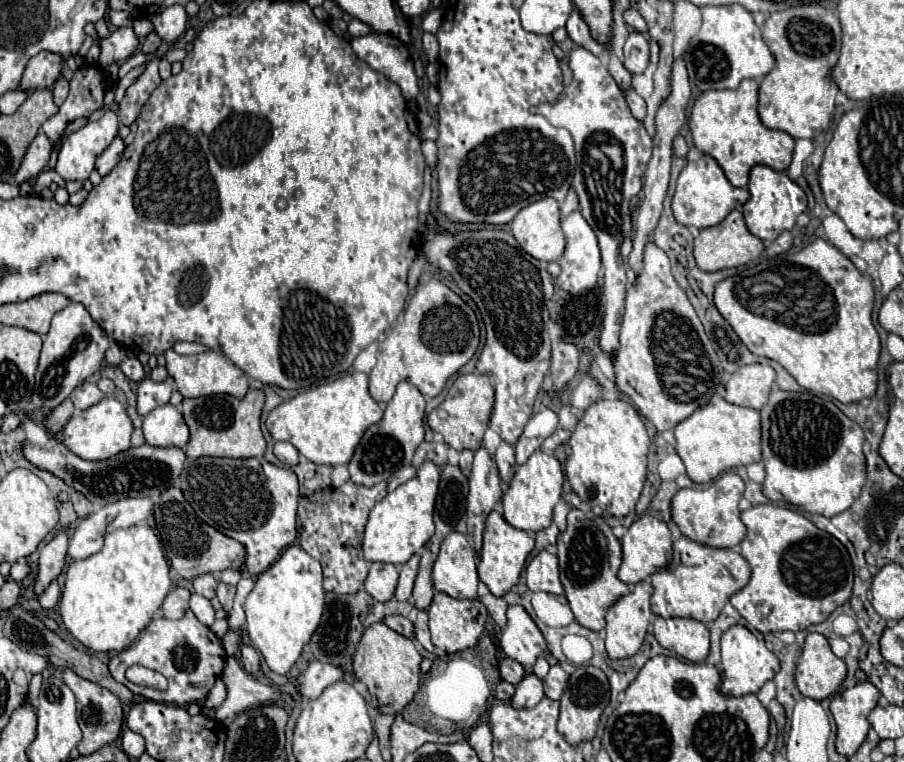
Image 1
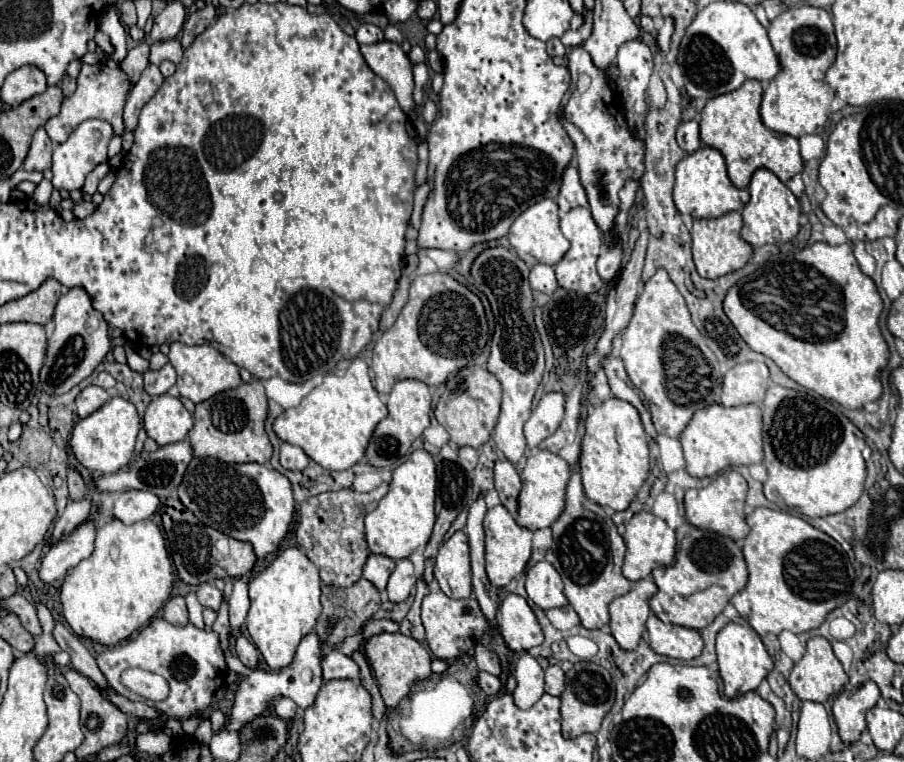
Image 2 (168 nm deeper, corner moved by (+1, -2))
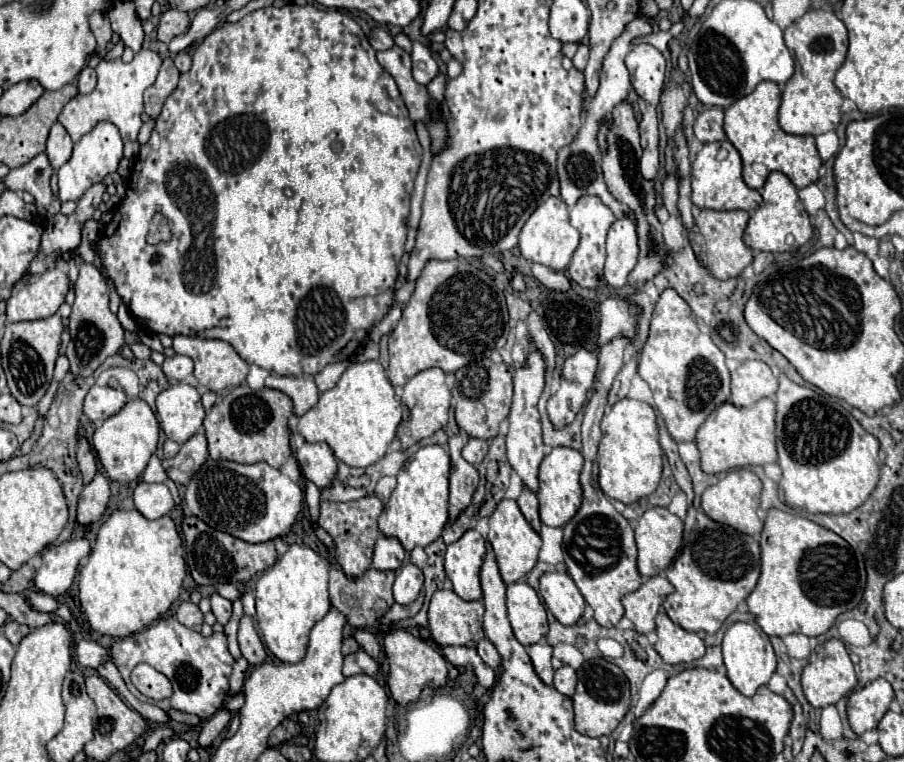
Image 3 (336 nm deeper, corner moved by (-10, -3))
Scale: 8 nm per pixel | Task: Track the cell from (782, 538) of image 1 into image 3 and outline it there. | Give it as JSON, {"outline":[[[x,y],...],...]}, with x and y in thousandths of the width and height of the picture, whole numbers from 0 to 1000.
{"outline":[[[852,668],[845,684],[841,720],[843,720],[843,760],[838,760],[838,768],[830,778],[825,791],[836,818],[850,836],[869,836],[874,831],[905,836],[923,820],[929,804],[945,799],[956,781],[958,749],[956,739],[954,747],[949,744],[947,723],[929,702],[903,689],[892,678],[867,673],[863,668]]]}

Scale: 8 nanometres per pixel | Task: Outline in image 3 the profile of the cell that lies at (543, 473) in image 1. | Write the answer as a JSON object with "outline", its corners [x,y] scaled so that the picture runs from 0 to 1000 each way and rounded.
{"outline":[[[613,587],[611,594],[606,594],[597,610],[597,681],[602,689],[608,692],[622,692],[626,689],[644,660],[644,636],[642,636],[642,618],[646,610],[646,600],[642,592],[633,587]]]}

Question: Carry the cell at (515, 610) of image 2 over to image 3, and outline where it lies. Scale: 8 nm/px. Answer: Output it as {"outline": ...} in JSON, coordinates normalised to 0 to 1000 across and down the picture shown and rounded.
{"outline":[[[571,762],[560,770],[560,797],[569,833],[577,846],[588,846],[602,839],[606,831],[604,797],[584,765]]]}

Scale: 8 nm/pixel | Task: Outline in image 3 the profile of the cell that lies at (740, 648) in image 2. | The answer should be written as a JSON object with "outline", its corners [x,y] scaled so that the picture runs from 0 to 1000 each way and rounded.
{"outline":[[[812,818],[799,841],[799,860],[801,860],[801,873],[803,873],[803,886],[808,896],[821,909],[821,912],[834,912],[841,899],[847,899],[858,881],[858,860],[856,852],[850,841],[850,836],[830,818]]]}

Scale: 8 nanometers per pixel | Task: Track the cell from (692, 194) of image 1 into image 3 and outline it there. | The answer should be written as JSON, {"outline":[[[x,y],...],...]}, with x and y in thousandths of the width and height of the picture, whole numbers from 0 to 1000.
{"outline":[[[808,185],[779,188],[777,198],[765,211],[765,266],[772,269],[774,274],[792,274],[792,277],[810,277],[810,274],[834,277],[836,272],[843,269],[843,256],[823,240],[819,201]]]}

